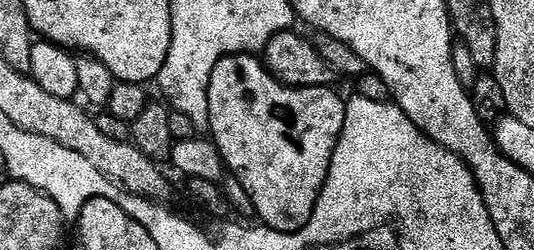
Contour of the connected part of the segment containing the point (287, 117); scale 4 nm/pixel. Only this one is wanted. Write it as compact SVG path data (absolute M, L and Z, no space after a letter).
M231 54L218 60L208 85L208 129L211 141L216 143L220 159L227 173L240 181L248 193L261 223L283 234L298 232L308 223L318 196L326 184L334 148L346 124L346 102L335 94L332 86L298 88L284 86L265 68L259 57L250 54Z

